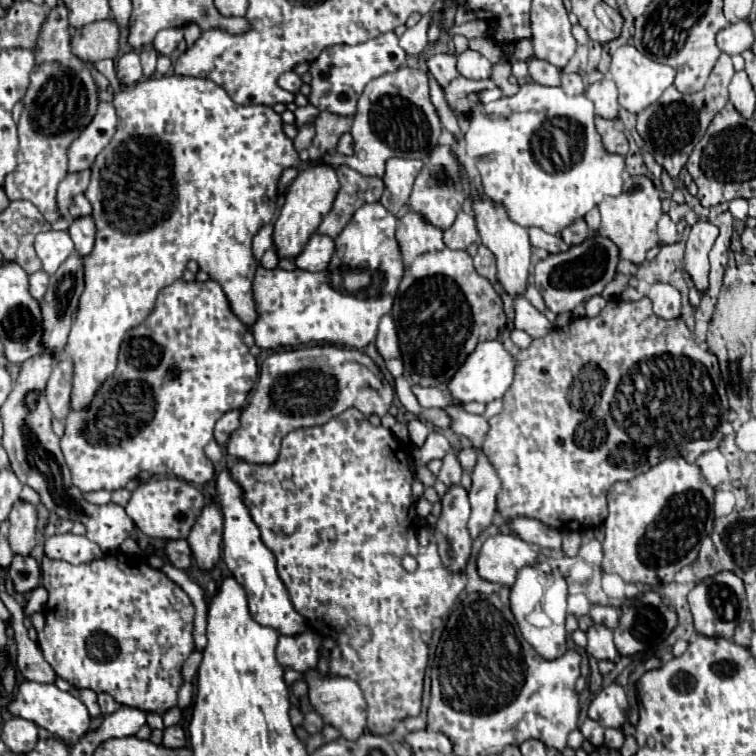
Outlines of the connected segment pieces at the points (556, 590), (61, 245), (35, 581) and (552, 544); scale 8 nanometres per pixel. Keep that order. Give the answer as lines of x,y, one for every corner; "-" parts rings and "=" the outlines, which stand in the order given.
525,566
517,572
517,580
511,586
511,612
523,638
535,648
535,652
547,660
561,658
567,652
567,582
563,576
545,574
535,566
=
41,232
35,238
35,250
37,256
43,262
43,270
47,274
55,274
55,270
75,252
73,248
73,240
69,238
67,232
=
15,554
9,566
9,576
13,582
13,590
17,594
27,594
35,590
41,582
41,568
33,556
=
513,518
507,522
509,530
515,532
521,540
529,544
537,544
541,548
553,548
561,550
561,532
545,526
539,520
533,518

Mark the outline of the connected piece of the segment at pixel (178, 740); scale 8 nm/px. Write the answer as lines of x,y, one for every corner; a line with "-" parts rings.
179,724
163,728
163,746
181,748
181,746
185,746
185,742
187,742
187,738
185,738
185,732

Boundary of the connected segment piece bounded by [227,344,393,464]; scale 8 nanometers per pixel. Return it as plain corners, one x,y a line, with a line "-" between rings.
335,344
281,350
263,360
259,380
241,410
239,428
227,442
227,452
253,464
271,464
277,460
281,440
289,430
323,426
347,408
357,408
365,416
385,416
391,402
393,386
383,378
375,362
357,348
353,348
353,358
351,348

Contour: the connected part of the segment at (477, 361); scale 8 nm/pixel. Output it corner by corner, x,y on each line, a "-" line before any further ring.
491,340
491,342
479,342
475,352
465,360
465,364
457,370
453,380
449,382
449,392
459,398
461,402
493,402
503,398
503,394
509,390
515,374
515,358
505,350
503,342

